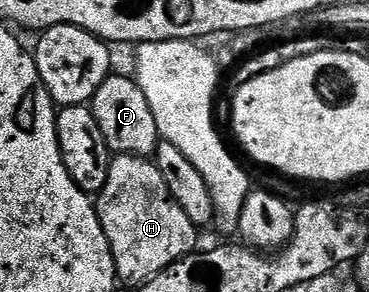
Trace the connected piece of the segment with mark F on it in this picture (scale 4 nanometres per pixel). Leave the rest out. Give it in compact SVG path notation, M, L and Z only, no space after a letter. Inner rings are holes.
M119 73L108 76L106 81L94 93L91 104L94 117L98 121L98 129L102 129L102 137L106 137L106 145L116 155L151 156L160 146L160 130L158 121L154 121L154 113L150 109L150 101L142 91L135 78Z

